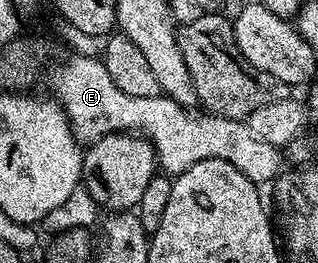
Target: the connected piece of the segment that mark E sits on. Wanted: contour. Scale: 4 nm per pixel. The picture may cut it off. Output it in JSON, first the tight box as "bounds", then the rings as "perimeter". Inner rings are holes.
{"bounds":[51,54,281,186],"perimeter":[[[77,54],[69,57],[52,72],[51,95],[67,114],[72,133],[81,145],[92,144],[111,132],[130,132],[149,140],[156,151],[157,165],[168,174],[185,172],[203,160],[225,160],[257,186],[267,185],[280,175],[281,149],[262,142],[244,120],[211,114],[199,116],[196,110],[184,108],[163,94],[154,98],[130,98],[130,94],[122,94],[114,86],[110,74],[106,74],[103,59]]]}

